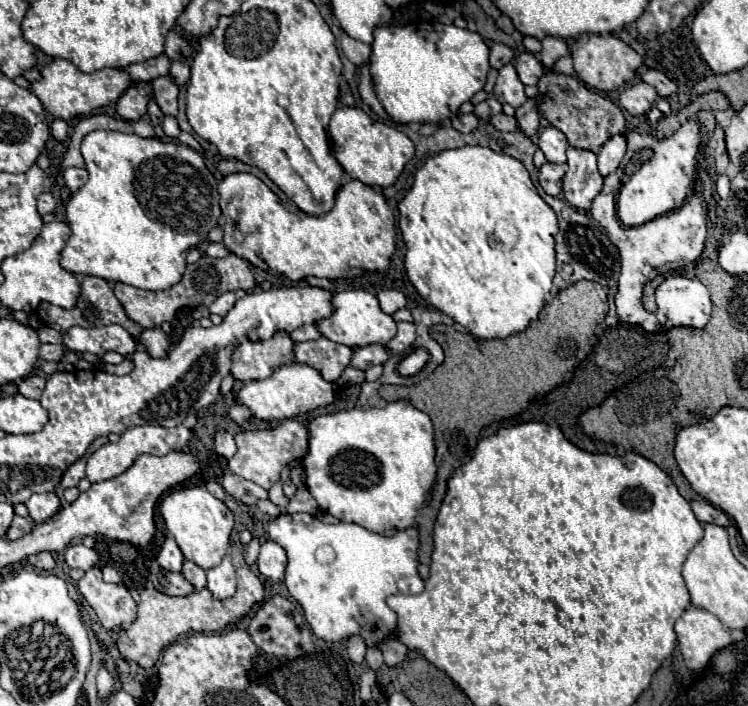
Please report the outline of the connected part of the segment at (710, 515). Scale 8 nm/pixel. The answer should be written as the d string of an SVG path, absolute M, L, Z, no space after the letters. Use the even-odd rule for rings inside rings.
M694 500L690 504L692 504L692 510L694 510L694 514L696 514L696 518L700 522L712 522L712 524L718 524L718 526L724 526L724 528L730 524L728 514L724 514L720 508L712 506L710 502L706 502L706 500Z

